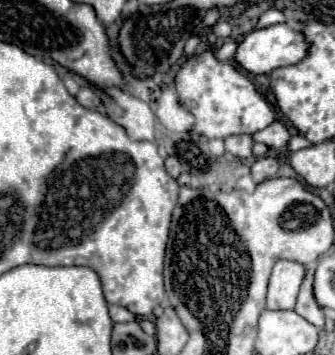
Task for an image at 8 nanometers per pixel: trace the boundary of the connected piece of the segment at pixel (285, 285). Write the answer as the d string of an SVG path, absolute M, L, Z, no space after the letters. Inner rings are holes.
M280 259L274 265L268 283L268 309L294 309L304 275L306 275L304 265Z

